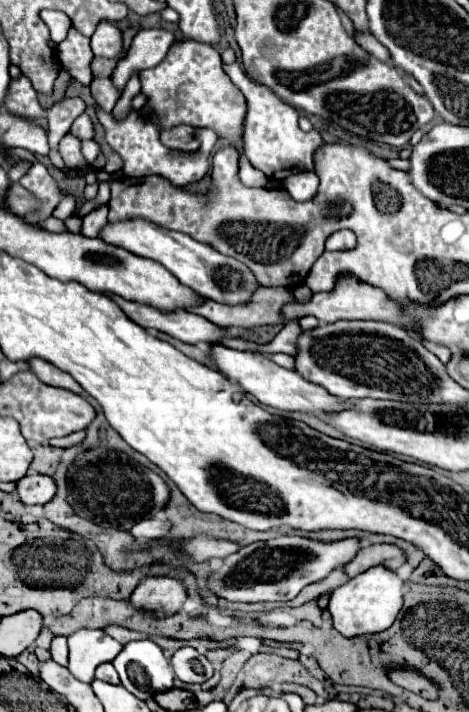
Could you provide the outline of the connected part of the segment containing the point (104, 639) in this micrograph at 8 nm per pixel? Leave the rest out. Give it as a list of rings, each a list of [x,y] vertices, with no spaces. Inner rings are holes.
[[[77,630],[69,636],[69,672],[81,680],[91,682],[95,668],[103,662],[113,662],[123,644],[113,640],[103,630]]]

